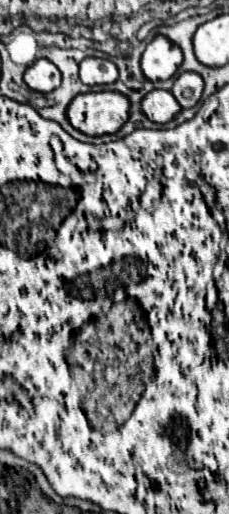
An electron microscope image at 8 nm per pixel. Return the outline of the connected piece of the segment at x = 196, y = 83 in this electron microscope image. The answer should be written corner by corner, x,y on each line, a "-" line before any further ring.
181,72
171,88
173,96
183,108
191,108
199,102
201,92
203,92
203,78
195,72

